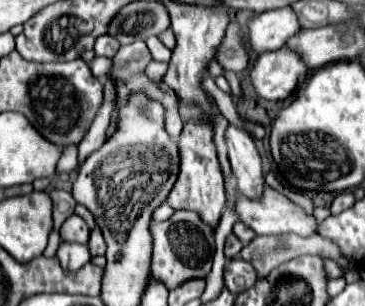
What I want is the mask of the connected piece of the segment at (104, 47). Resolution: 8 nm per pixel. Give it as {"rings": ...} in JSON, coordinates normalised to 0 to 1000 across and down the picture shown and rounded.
{"rings":[[[271,118],[266,131],[260,131],[260,176],[266,183],[293,183],[293,190],[310,190],[315,176],[321,176],[321,163],[326,163],[326,137],[315,131],[315,124],[304,124],[304,118]]]}

